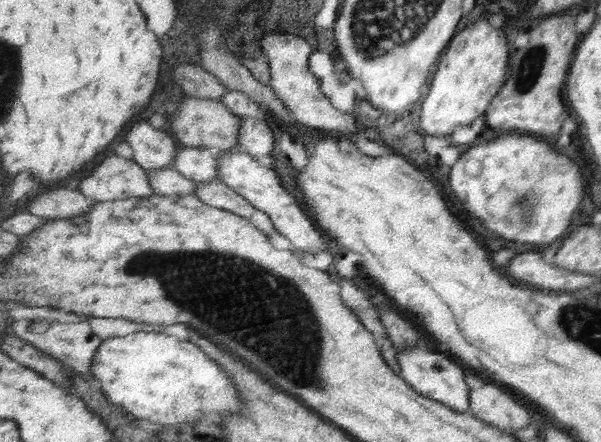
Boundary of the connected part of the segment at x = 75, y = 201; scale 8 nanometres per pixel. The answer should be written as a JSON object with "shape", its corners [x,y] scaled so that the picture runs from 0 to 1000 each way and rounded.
{"shape":[[[87,425],[48,452],[43,482],[75,495],[113,495],[151,480],[150,462],[155,455],[130,428]]]}

